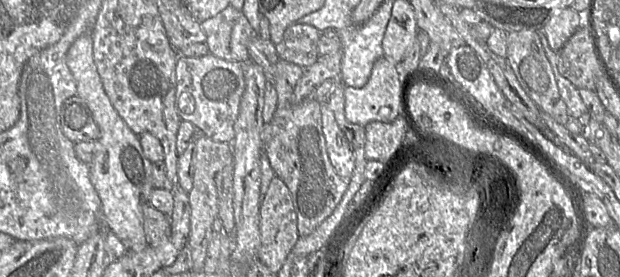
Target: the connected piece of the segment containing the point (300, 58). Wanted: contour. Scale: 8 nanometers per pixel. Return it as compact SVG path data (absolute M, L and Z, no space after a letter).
M292 24L276 44L279 59L307 68L318 59L317 45L320 31L308 24Z

